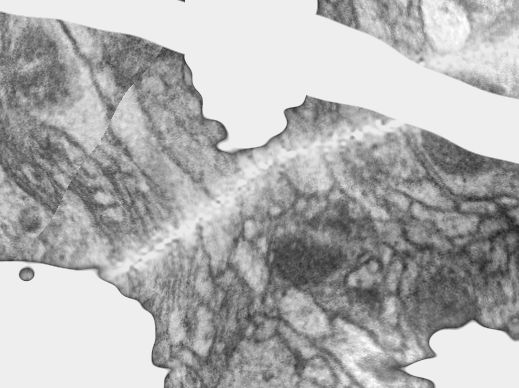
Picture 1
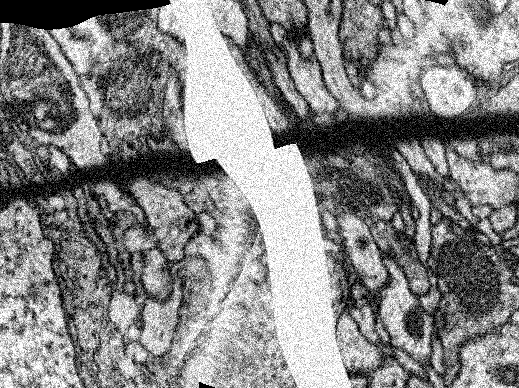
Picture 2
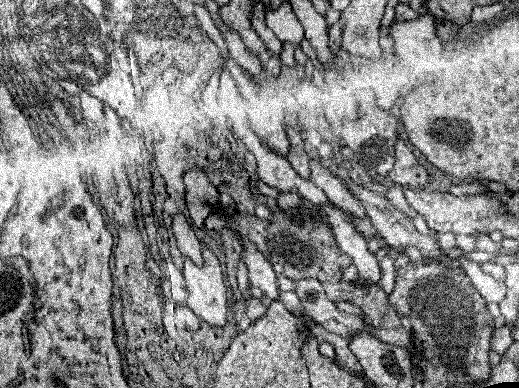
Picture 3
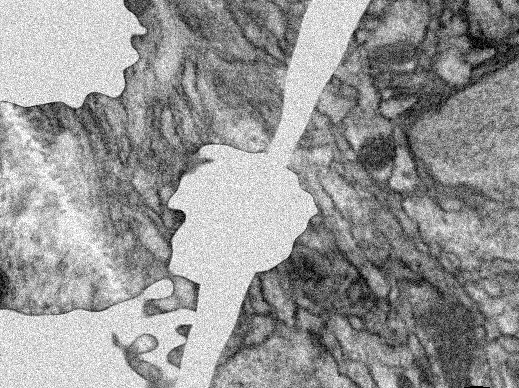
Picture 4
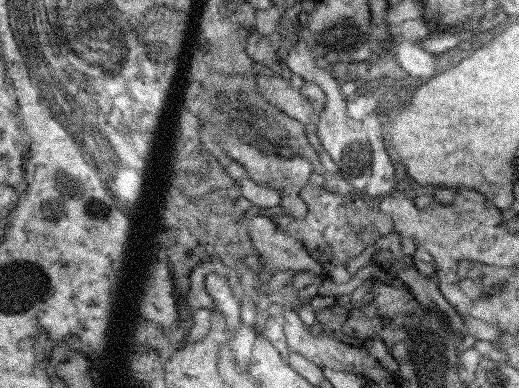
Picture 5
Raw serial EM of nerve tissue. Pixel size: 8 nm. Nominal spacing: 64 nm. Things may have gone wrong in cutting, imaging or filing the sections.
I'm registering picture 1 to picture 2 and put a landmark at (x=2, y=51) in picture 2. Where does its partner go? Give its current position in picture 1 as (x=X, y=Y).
(x=7, y=29)

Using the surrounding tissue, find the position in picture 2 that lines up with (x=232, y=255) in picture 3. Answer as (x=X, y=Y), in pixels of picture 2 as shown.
(x=200, y=277)

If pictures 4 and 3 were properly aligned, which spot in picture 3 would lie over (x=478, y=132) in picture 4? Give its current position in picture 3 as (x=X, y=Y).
(x=479, y=117)

